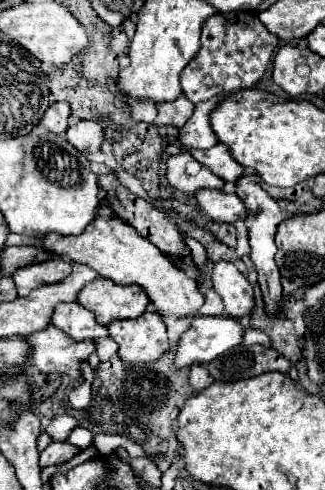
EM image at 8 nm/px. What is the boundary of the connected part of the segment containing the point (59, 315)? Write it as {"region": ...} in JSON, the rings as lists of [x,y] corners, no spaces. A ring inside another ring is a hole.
{"region":[[[76,301],[56,305],[50,323],[58,329],[64,329],[64,333],[70,335],[74,341],[100,339],[100,337],[108,335],[106,327],[98,325],[96,319],[92,317],[92,313],[88,313],[88,309],[84,309]]]}

